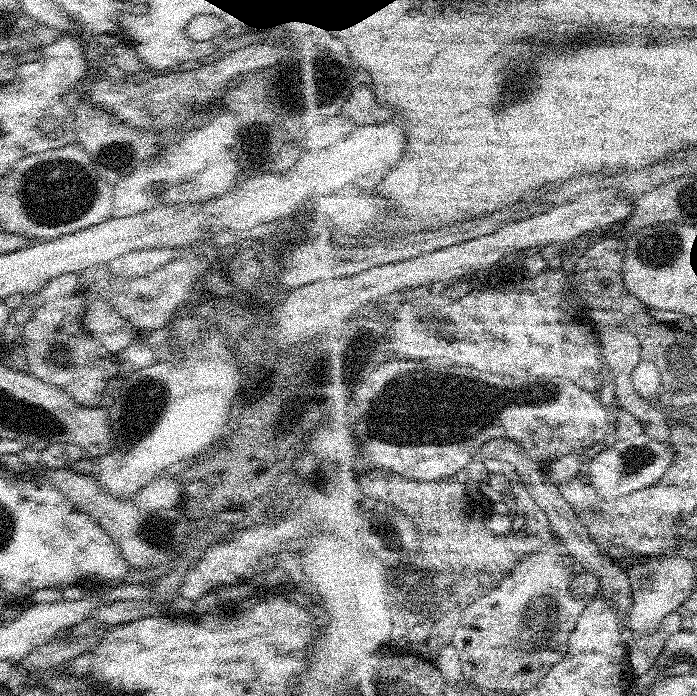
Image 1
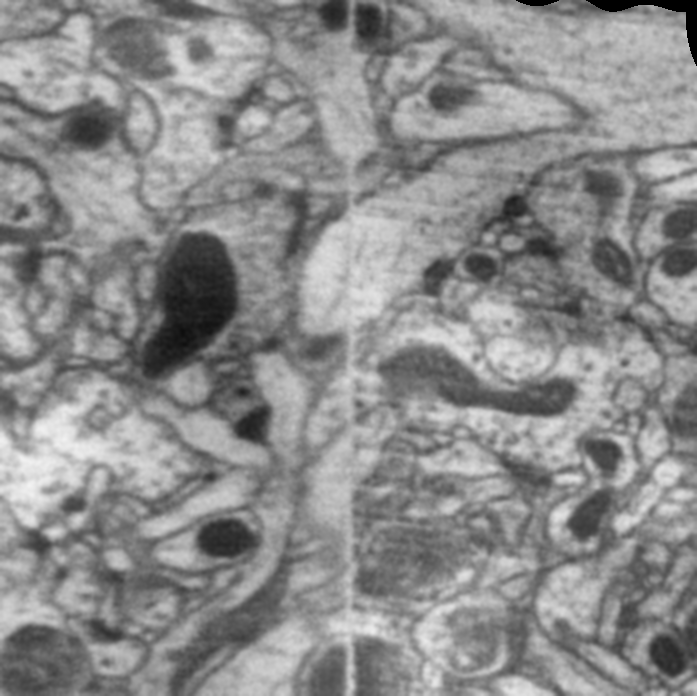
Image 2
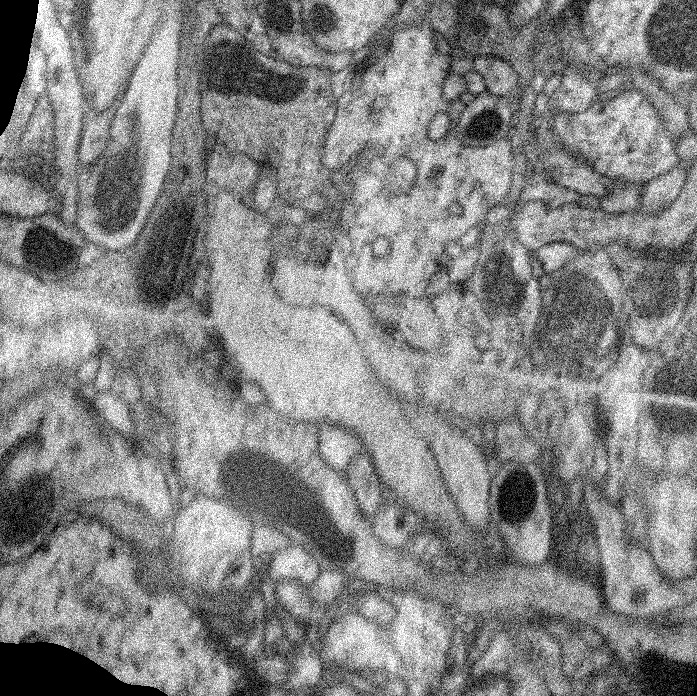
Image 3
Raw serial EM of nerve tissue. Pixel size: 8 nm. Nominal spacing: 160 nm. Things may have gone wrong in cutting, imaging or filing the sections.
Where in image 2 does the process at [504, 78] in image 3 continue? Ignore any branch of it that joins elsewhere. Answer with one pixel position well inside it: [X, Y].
[655, 442]

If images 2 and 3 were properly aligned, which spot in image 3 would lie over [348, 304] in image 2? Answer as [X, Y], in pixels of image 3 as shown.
[305, 341]

